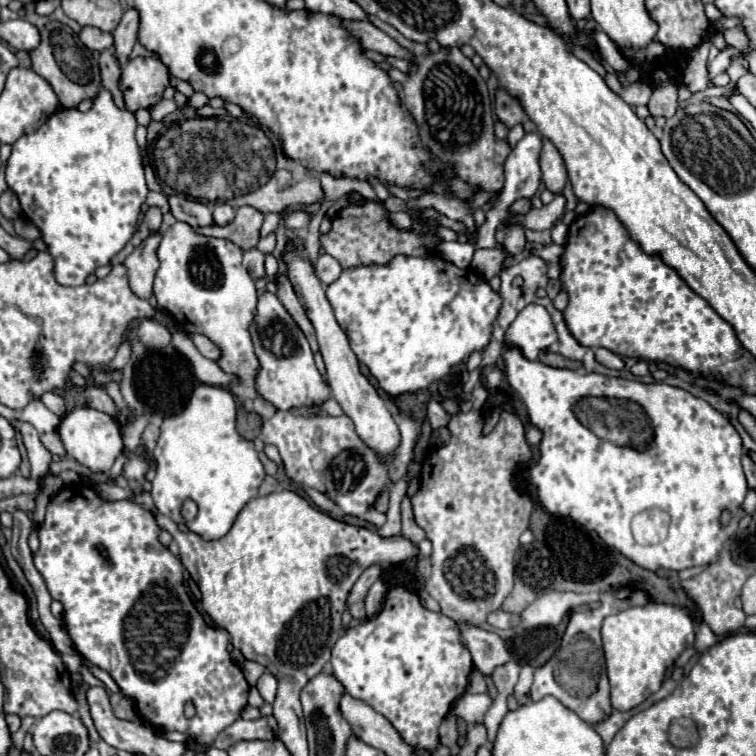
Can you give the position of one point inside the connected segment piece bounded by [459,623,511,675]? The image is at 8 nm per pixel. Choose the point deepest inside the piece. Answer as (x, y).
(488, 651)

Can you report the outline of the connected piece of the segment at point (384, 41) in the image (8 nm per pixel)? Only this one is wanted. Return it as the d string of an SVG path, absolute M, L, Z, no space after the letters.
M343 21L343 25L347 27L349 35L355 35L361 41L361 45L365 49L373 49L373 51L379 51L389 57L415 59L415 55L409 49L401 47L393 37L389 37L385 31L381 31L379 27L375 27L369 21Z

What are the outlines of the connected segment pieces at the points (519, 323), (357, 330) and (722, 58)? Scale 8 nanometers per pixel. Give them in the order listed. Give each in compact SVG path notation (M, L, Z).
M529 304L517 315L505 333L505 347L517 347L529 361L558 341L557 333L547 310Z
M395 255L389 263L385 265L365 265L365 267L351 267L351 269L345 269L337 281L333 281L329 287L327 287L327 299L335 311L335 319L339 323L339 327L347 333L347 339L349 339L349 345L353 349L353 353L357 355L359 363L365 363L371 371L373 377L379 379L379 387L397 397L401 393L415 393L419 389L427 389L433 381L439 381L443 375L447 375L451 371L451 367L459 365L459 363L467 363L469 355L473 351L483 351L489 341L491 341L491 335L493 335L493 323L497 319L497 313L501 309L501 295L497 291L491 289L491 285L487 283L487 279L483 279L475 269L467 267L467 269L459 269L457 265L453 265L451 261L443 259L441 255L427 255L427 257L407 257L407 255Z
M727 45L727 47L725 47L723 51L719 51L719 55L711 61L711 65L709 65L709 77L713 79L713 77L719 75L721 71L725 71L725 69L731 65L731 61L737 59L737 57L745 57L745 51L739 51L739 49L735 49L735 47Z

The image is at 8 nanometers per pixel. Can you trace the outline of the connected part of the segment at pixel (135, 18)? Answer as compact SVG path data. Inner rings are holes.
M127 9L123 19L119 21L117 29L113 31L115 37L115 55L119 59L119 63L127 63L127 57L137 41L137 31L139 31L139 13L137 9Z

